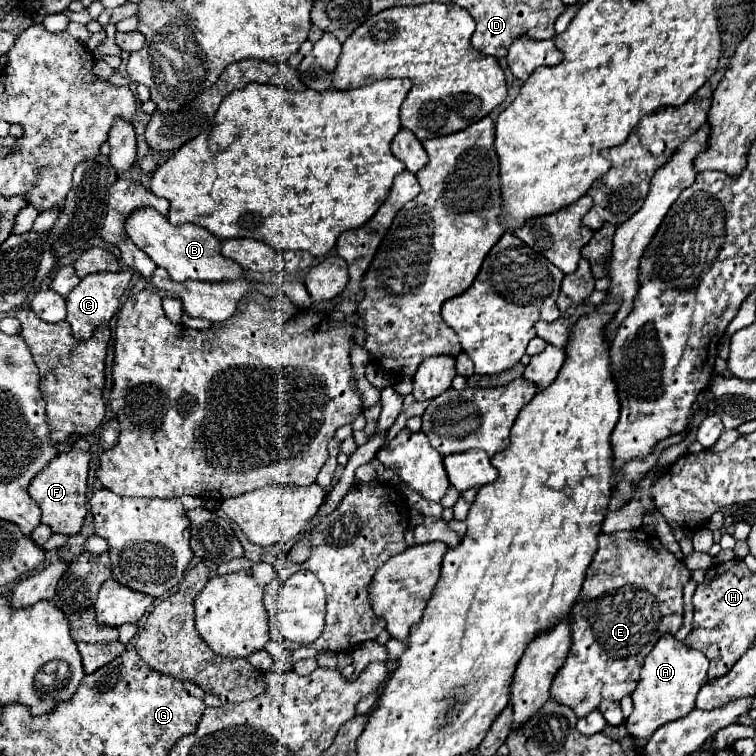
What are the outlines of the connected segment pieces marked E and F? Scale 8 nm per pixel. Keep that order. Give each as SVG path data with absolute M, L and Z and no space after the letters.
M636 528L632 538L624 532L598 534L598 552L588 566L582 594L574 602L570 620L570 650L564 666L552 682L552 698L576 712L578 718L588 716L602 700L622 700L630 696L638 684L640 664L664 634L676 634L684 620L682 590L690 580L690 570L672 552L668 552L654 534Z
M77 440L72 450L60 452L44 470L40 470L32 478L28 486L30 498L42 510L42 524L50 526L52 532L60 532L68 536L80 532L86 516L87 478L91 456L86 445L81 445L80 448L81 443Z

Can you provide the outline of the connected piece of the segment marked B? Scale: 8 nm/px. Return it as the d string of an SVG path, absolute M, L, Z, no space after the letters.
M140 208L136 212L130 214L130 218L126 220L126 234L128 238L138 246L142 248L152 260L156 266L162 266L168 270L168 274L172 276L174 282L184 282L184 280L204 280L204 282L226 282L226 280L248 280L248 282L254 282L252 278L246 276L244 268L228 258L224 258L220 254L220 240L216 236L212 236L208 230L196 226L196 224L182 224L182 226L172 226L160 212L156 212L154 208Z

